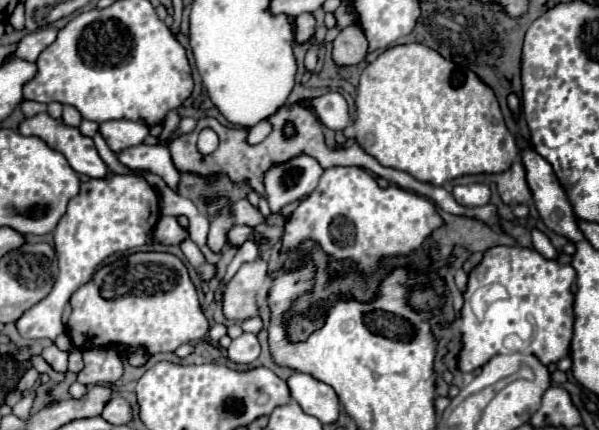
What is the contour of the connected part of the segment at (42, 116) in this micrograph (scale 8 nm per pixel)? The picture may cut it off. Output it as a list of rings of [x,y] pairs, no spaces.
[[[38,113],[20,123],[18,131],[22,135],[36,135],[52,149],[60,151],[70,167],[78,175],[86,175],[90,179],[108,177],[110,169],[98,155],[92,137],[80,133],[80,129],[66,125],[62,119],[54,119],[48,113]]]

